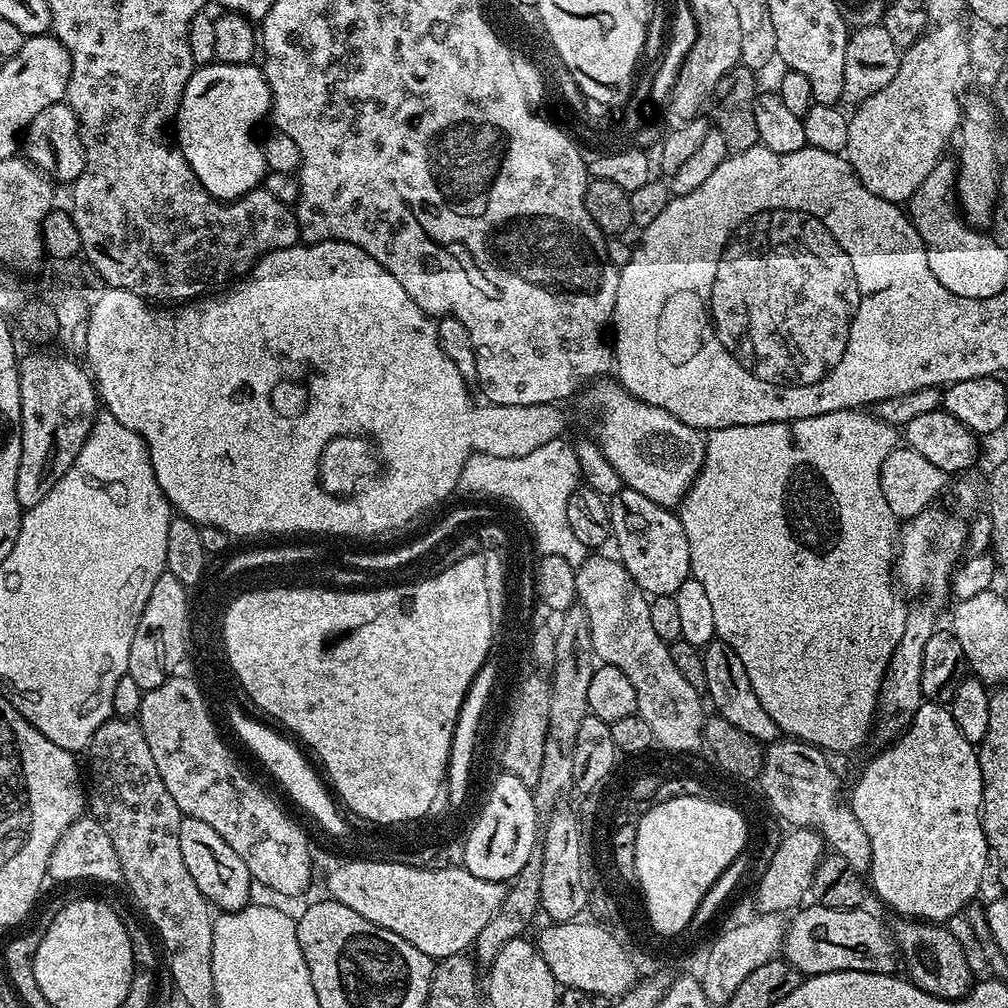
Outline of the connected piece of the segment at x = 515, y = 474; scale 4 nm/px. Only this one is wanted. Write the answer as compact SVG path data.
M563 437L552 439L522 458L473 453L463 466L457 487L461 493L510 501L524 516L538 548L537 553L543 556L558 554L577 569L588 559L590 550L575 537L570 522L567 522L566 503L581 485L582 477L575 445L566 441Z

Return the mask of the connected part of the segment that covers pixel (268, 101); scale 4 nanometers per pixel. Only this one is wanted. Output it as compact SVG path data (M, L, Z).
M255 63L246 64L201 64L193 71L186 82L186 90L182 90L180 105L174 121L174 139L182 150L190 170L202 182L202 186L215 200L225 202L239 201L241 196L261 187L266 175L264 163L264 145L256 140L256 127L272 111L272 91L264 77L263 67Z

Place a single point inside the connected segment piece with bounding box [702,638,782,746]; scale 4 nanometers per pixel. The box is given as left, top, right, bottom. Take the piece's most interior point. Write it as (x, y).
(726, 684)

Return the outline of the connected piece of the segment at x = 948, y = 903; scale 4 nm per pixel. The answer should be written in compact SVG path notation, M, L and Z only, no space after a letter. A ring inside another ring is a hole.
M925 702L920 705L918 714L908 723L907 728L891 741L884 749L869 762L864 768L864 773L856 780L852 788L852 800L850 807L862 827L870 838L871 853L873 854L870 877L870 888L876 891L876 896L888 908L893 908L900 918L911 918L913 921L948 922L951 916L963 913L969 907L968 903L980 892L984 884L984 871L990 868L990 849L988 839L984 833L984 827L980 821L980 807L984 797L984 783L982 782L982 770L977 749L966 738L962 738L962 730L954 722L951 711L943 703Z

